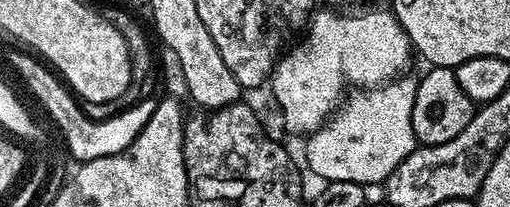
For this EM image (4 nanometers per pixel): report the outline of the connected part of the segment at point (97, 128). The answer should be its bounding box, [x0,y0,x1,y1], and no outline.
[19,55,159,162]

